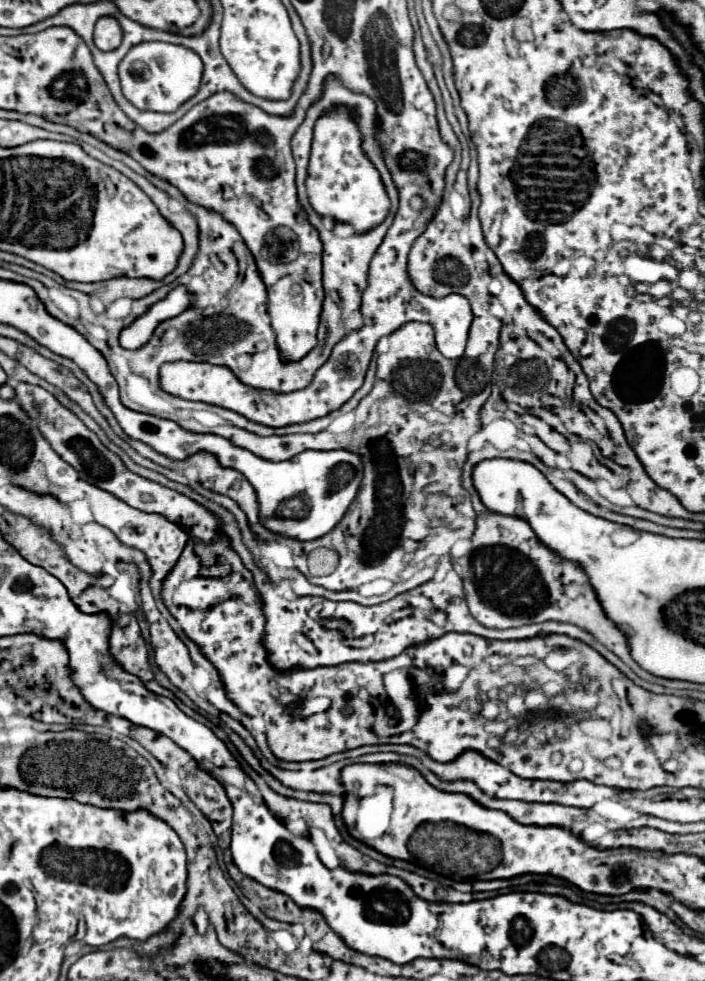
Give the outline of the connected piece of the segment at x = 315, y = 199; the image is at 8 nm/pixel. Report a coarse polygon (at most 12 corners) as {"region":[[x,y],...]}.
{"region":[[345,109],[317,121],[305,187],[355,233],[389,213]]}

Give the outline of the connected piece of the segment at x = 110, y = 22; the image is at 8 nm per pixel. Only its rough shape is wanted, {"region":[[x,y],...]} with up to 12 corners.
{"region":[[113,17],[95,25],[95,45],[113,51],[121,45],[121,27]]}

